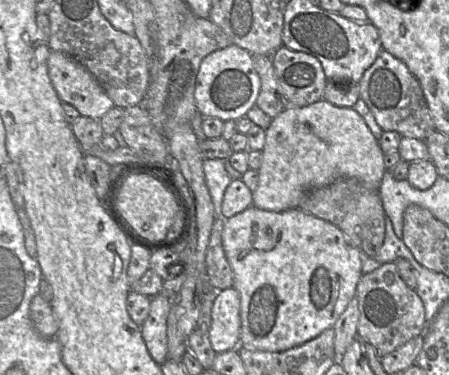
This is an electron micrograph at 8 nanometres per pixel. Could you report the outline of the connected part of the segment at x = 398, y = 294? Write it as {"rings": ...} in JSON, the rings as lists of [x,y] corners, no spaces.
{"rings":[[[394,262],[381,263],[374,271],[362,274],[357,283],[356,298],[360,313],[357,324],[357,337],[361,342],[370,343],[379,358],[389,354],[413,337],[423,335],[426,329],[425,309],[422,300],[414,289],[405,284]]]}

